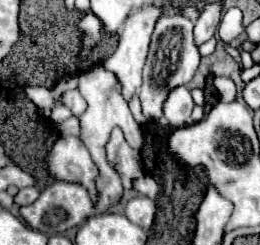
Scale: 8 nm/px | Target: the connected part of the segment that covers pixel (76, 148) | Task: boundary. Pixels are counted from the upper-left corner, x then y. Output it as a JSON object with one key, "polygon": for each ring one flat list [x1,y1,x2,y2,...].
{"polygon":[[61,135,47,153,47,167,49,175,55,181,69,181,83,185,89,191,91,201,97,203,99,169,81,139,73,135]]}

